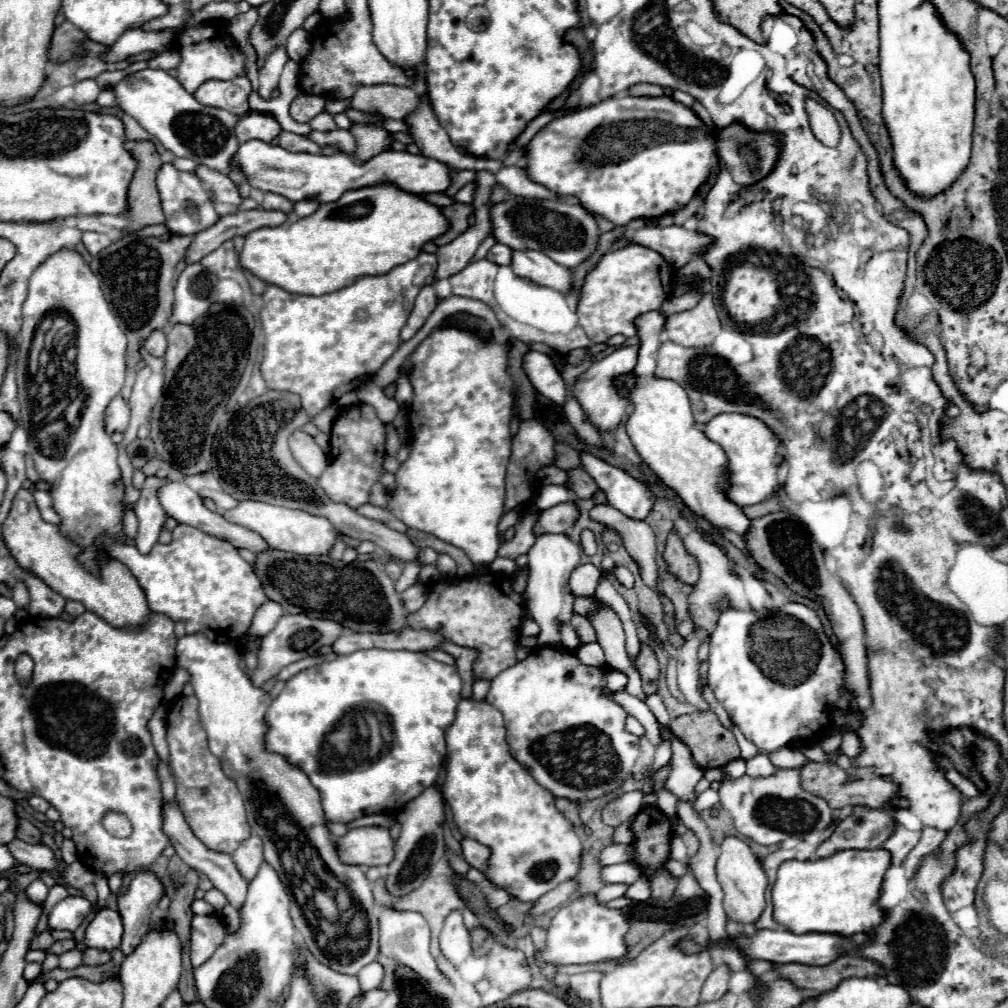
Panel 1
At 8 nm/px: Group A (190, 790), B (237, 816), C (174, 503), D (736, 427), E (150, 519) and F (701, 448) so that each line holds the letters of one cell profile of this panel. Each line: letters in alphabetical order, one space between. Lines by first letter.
A B
C
D
E
F

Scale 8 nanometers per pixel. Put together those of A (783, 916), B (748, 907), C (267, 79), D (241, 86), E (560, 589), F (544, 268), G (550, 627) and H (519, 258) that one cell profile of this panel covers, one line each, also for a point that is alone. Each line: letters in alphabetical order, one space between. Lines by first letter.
A
B
C
D
E G
F H

